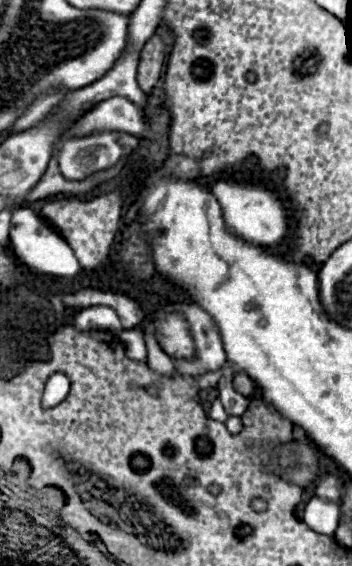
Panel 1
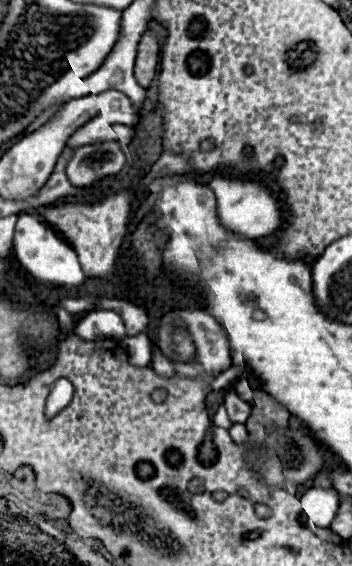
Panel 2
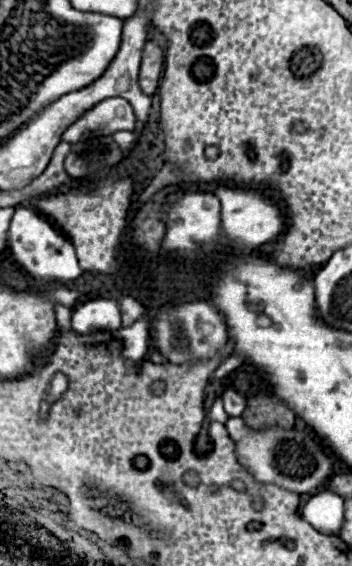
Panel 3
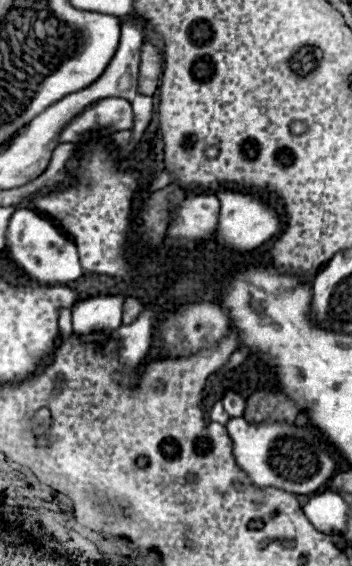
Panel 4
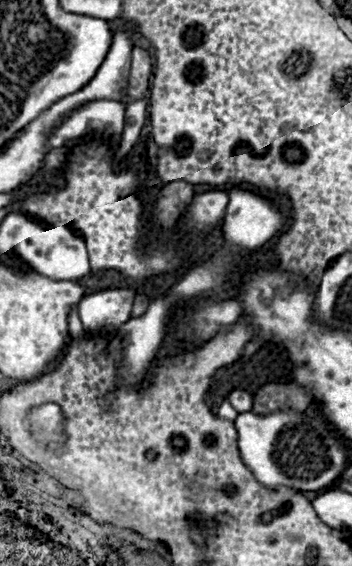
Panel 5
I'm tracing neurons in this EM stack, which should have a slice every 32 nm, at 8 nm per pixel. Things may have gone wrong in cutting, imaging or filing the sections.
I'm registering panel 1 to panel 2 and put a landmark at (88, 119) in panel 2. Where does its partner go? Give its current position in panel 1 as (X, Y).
(84, 112)

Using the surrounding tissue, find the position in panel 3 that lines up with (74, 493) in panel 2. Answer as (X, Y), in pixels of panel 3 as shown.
(70, 486)

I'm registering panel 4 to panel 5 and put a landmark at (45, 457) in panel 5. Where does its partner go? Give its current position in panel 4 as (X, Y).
(37, 461)

